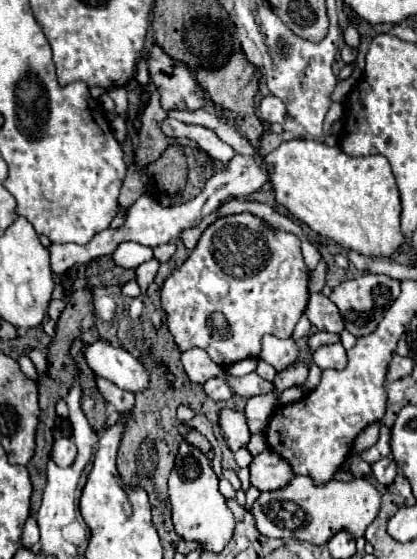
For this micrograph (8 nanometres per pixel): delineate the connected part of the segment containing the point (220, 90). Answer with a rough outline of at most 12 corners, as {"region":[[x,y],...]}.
{"region":[[235,53],[197,83],[255,147],[265,131],[253,103],[259,69]]}

